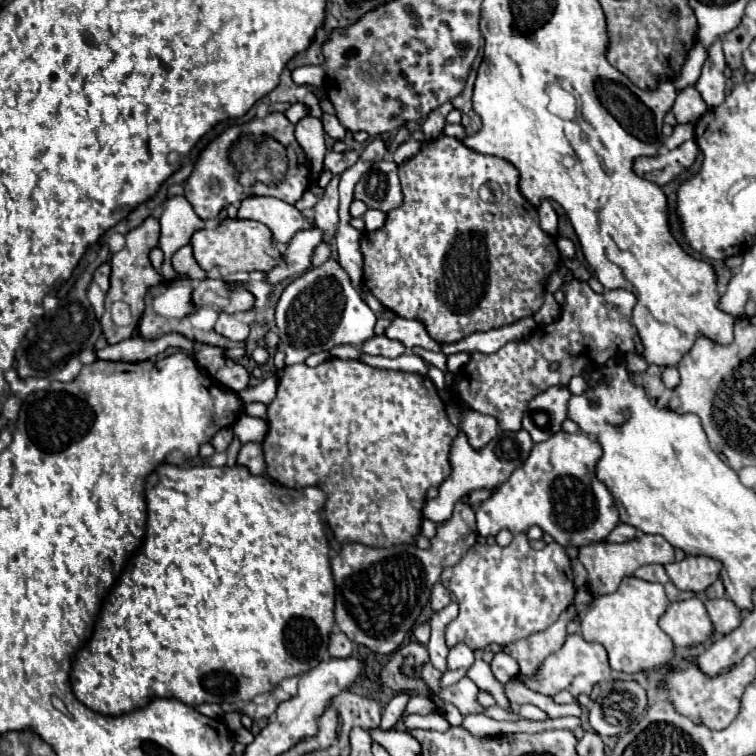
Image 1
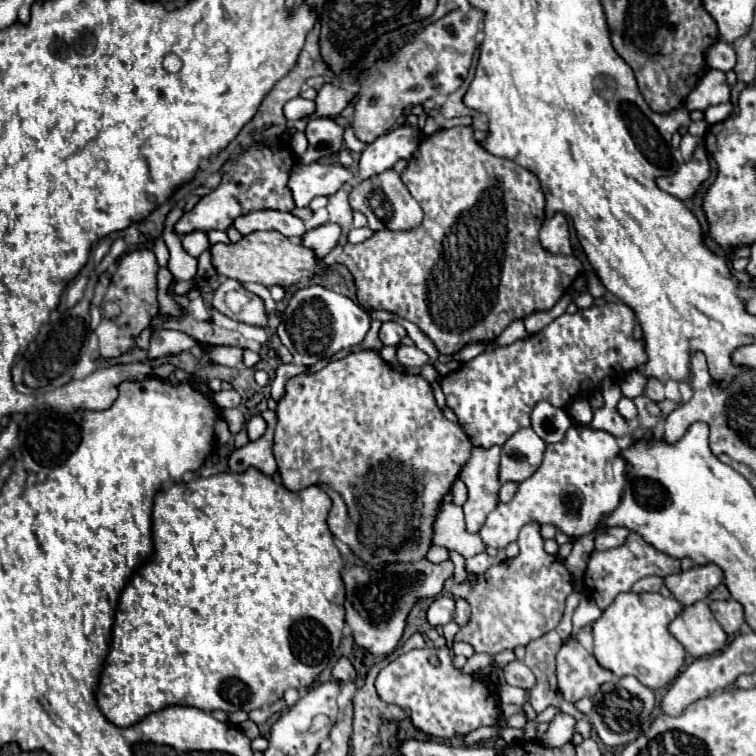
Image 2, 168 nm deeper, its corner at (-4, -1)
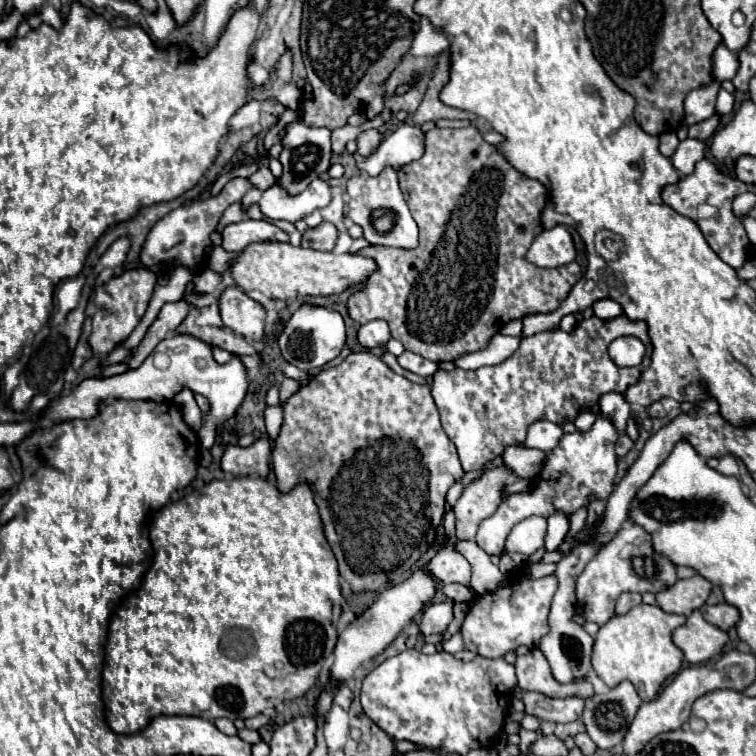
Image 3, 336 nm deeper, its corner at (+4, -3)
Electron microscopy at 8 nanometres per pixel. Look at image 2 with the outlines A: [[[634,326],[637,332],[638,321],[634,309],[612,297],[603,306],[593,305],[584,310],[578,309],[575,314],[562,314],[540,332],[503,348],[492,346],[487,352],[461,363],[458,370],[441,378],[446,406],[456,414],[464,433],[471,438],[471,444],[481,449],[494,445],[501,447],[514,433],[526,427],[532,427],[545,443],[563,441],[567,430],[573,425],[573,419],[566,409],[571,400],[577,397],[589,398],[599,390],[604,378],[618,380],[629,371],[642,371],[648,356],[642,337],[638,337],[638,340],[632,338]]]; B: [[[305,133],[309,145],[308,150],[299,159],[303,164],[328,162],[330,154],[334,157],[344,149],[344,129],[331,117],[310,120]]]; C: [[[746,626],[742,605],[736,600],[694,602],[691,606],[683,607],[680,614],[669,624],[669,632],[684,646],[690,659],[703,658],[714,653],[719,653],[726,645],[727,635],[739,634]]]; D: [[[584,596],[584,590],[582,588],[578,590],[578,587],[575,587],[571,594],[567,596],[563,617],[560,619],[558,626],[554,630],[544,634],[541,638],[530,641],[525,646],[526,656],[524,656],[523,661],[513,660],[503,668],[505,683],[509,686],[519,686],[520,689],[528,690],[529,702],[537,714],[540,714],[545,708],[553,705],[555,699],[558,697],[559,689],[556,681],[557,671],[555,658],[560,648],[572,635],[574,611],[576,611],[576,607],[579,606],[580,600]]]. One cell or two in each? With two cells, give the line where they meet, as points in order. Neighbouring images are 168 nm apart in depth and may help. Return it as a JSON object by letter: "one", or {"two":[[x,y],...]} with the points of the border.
{"A":{"two":[[565,408],[554,405],[549,401],[539,401],[529,414],[531,426]]},"B":"one","C":{"two":[[709,603],[708,606],[711,614],[726,635]]},"D":{"two":[[523,661],[535,678],[530,691]]}}

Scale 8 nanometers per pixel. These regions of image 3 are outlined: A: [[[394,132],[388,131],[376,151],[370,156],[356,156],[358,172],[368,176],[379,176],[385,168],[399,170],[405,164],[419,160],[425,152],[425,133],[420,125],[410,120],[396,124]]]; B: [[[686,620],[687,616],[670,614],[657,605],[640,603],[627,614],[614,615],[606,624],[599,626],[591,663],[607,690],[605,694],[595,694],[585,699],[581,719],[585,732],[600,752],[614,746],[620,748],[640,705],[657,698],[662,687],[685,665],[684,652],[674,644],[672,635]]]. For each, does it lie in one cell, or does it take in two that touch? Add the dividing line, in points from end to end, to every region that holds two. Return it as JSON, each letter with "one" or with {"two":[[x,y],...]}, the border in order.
{"A":"one","B":{"two":[[607,689],[623,680],[628,680],[634,686],[637,695],[643,702]]}}

